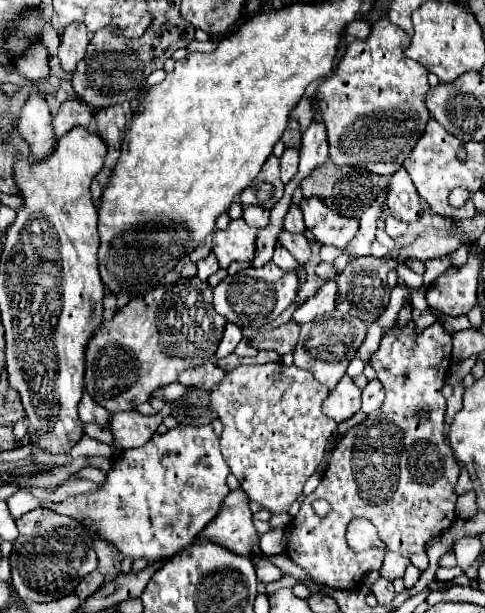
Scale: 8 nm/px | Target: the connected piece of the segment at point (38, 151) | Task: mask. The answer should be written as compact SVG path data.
M30 95L22 109L18 129L22 137L30 143L34 159L44 159L54 149L56 137L52 133L52 117L42 97Z

